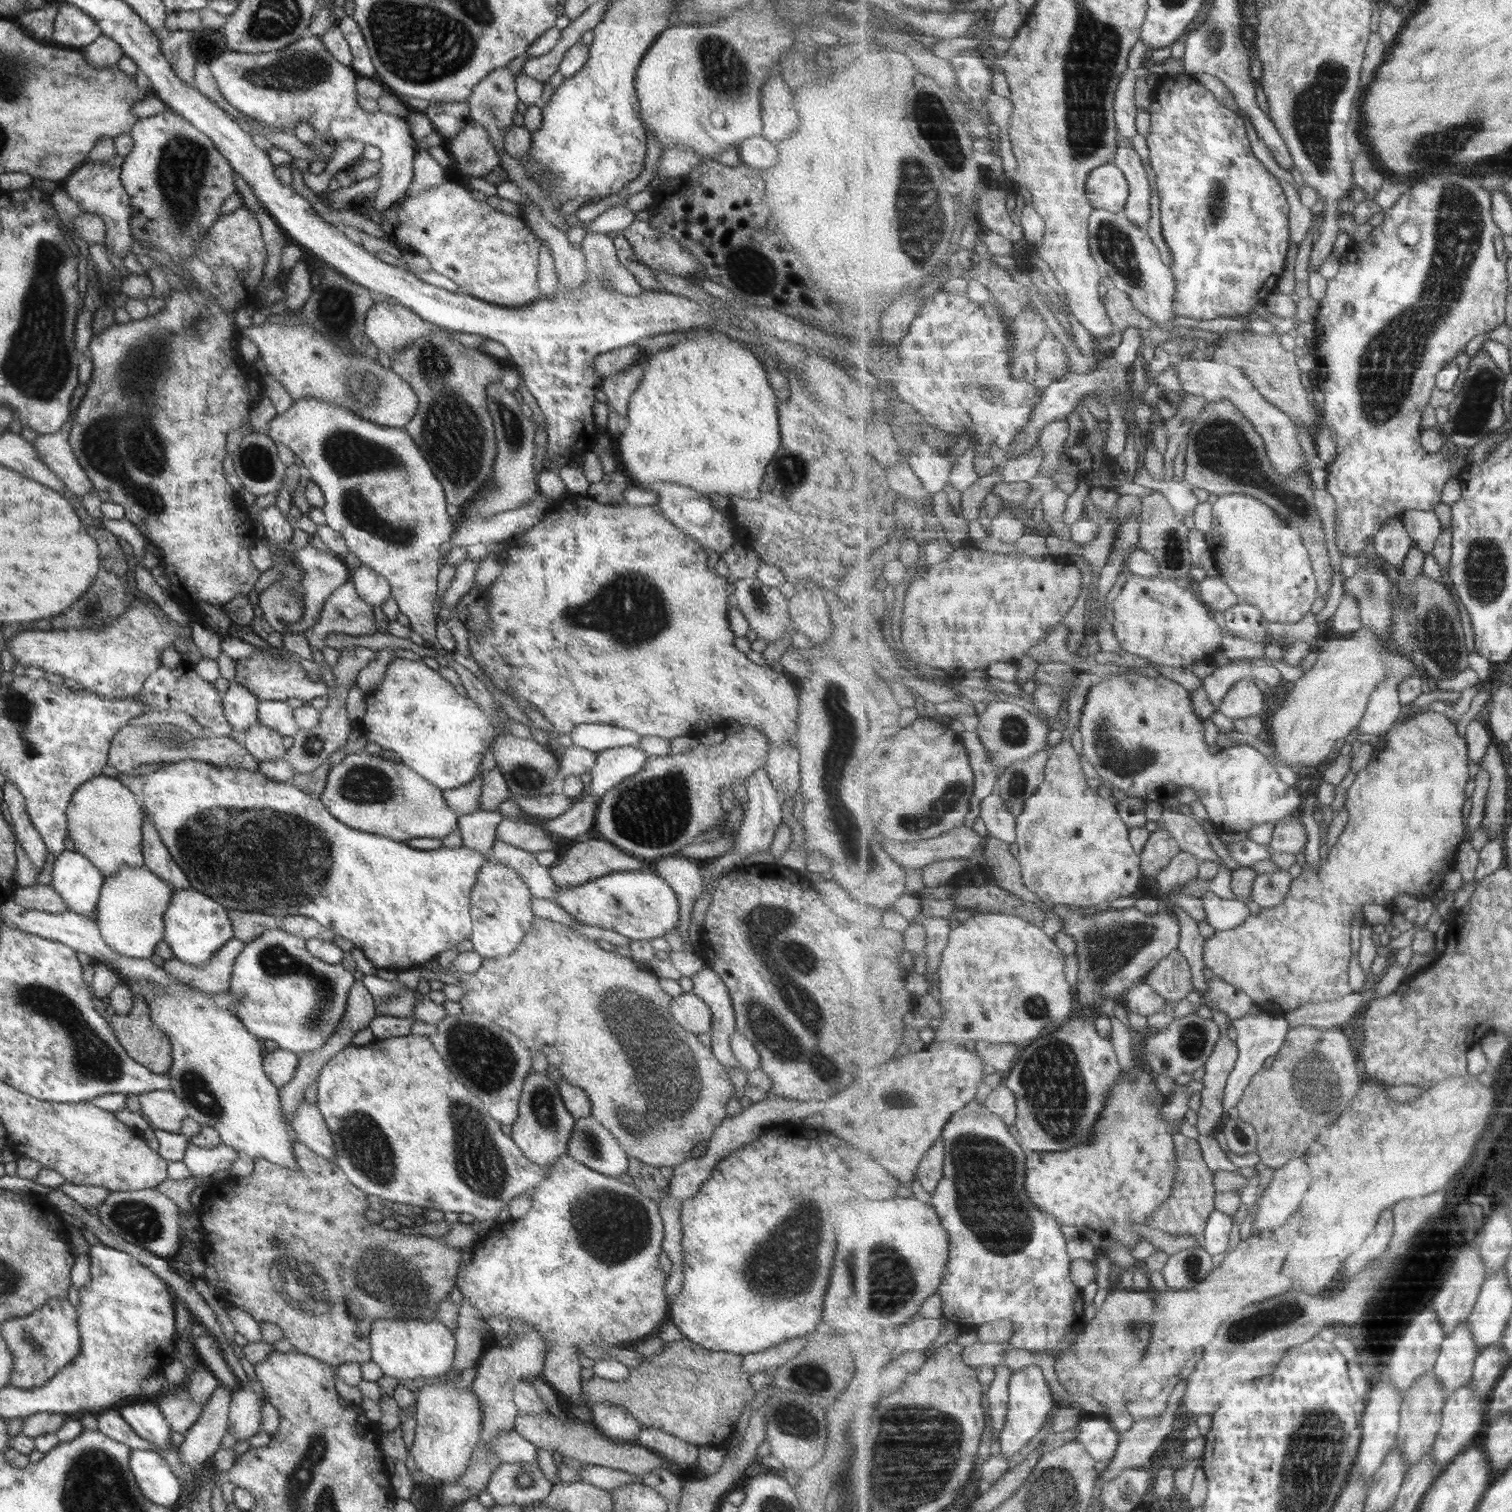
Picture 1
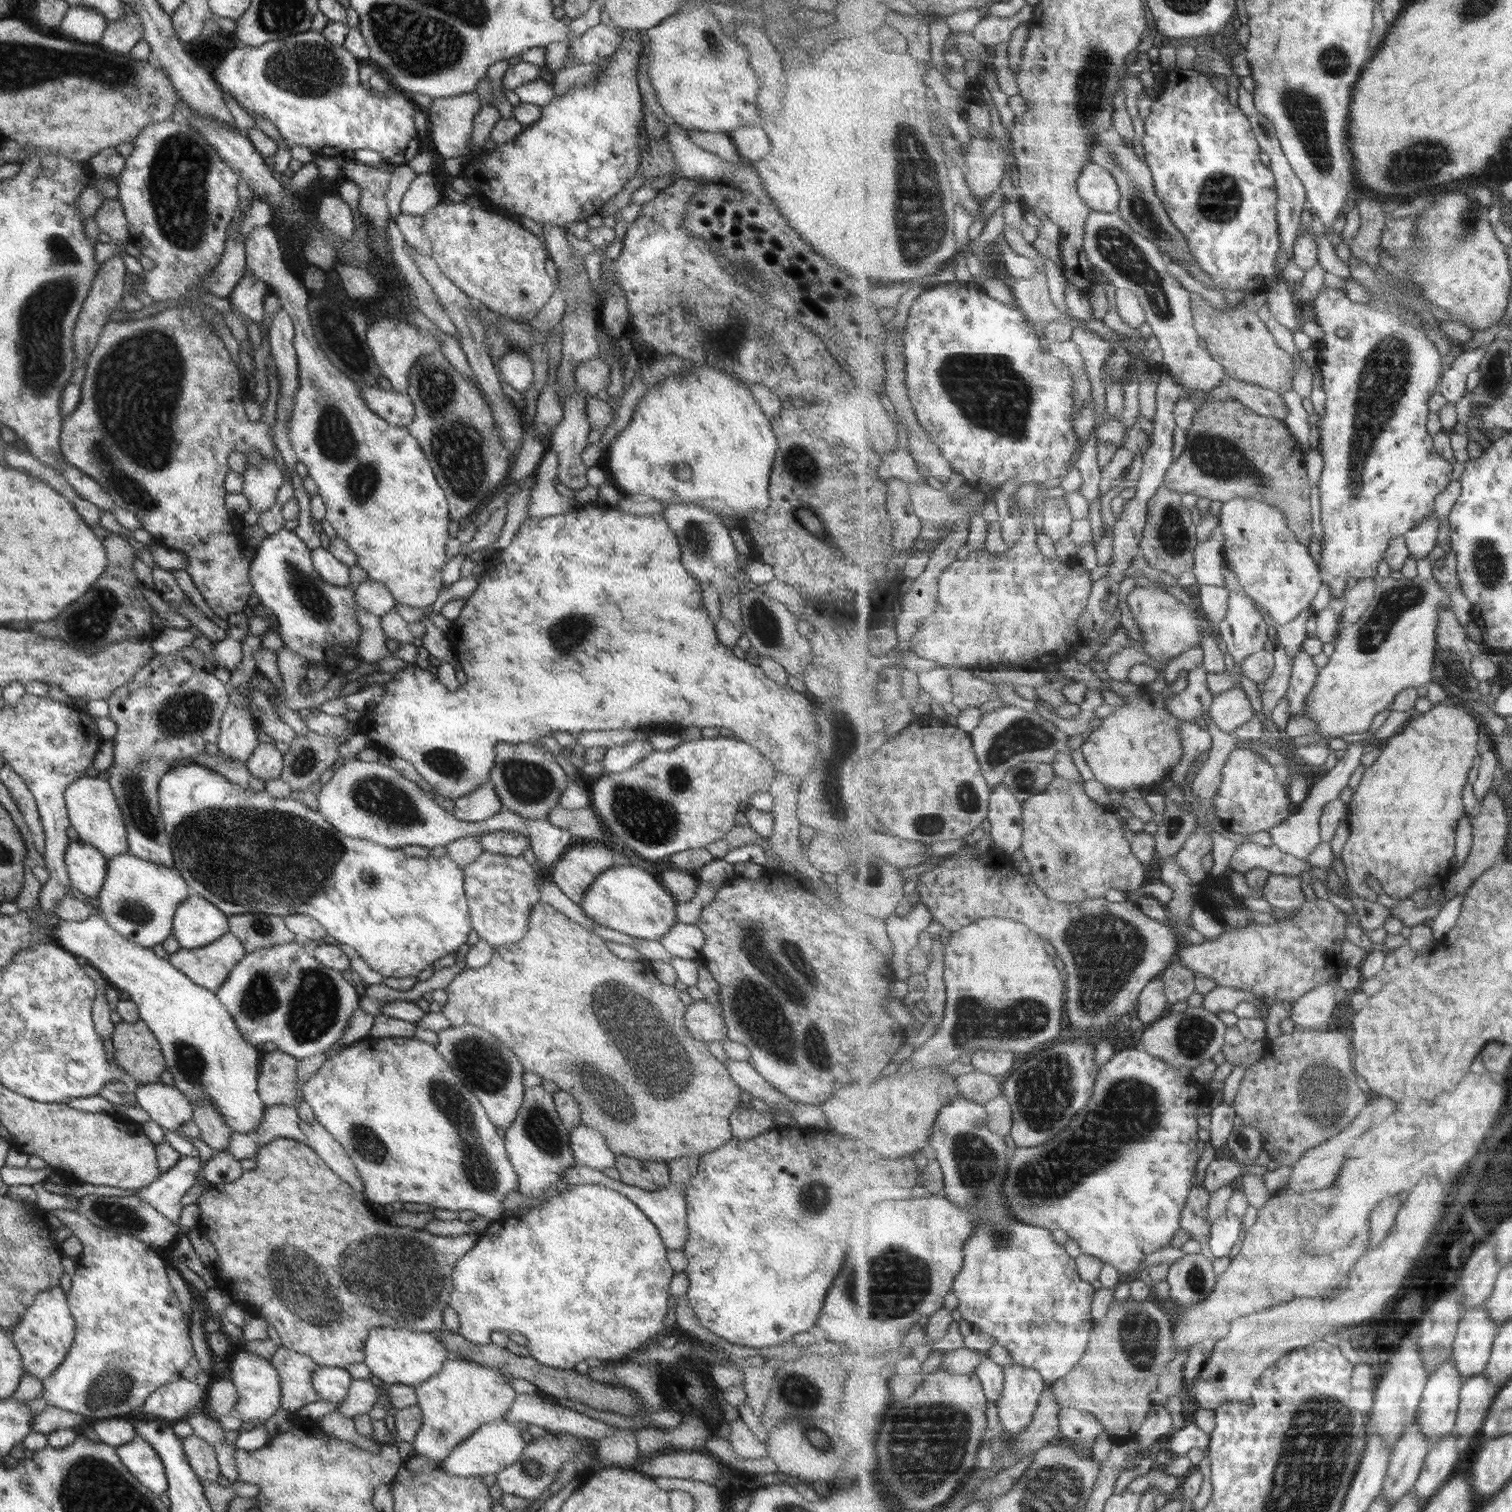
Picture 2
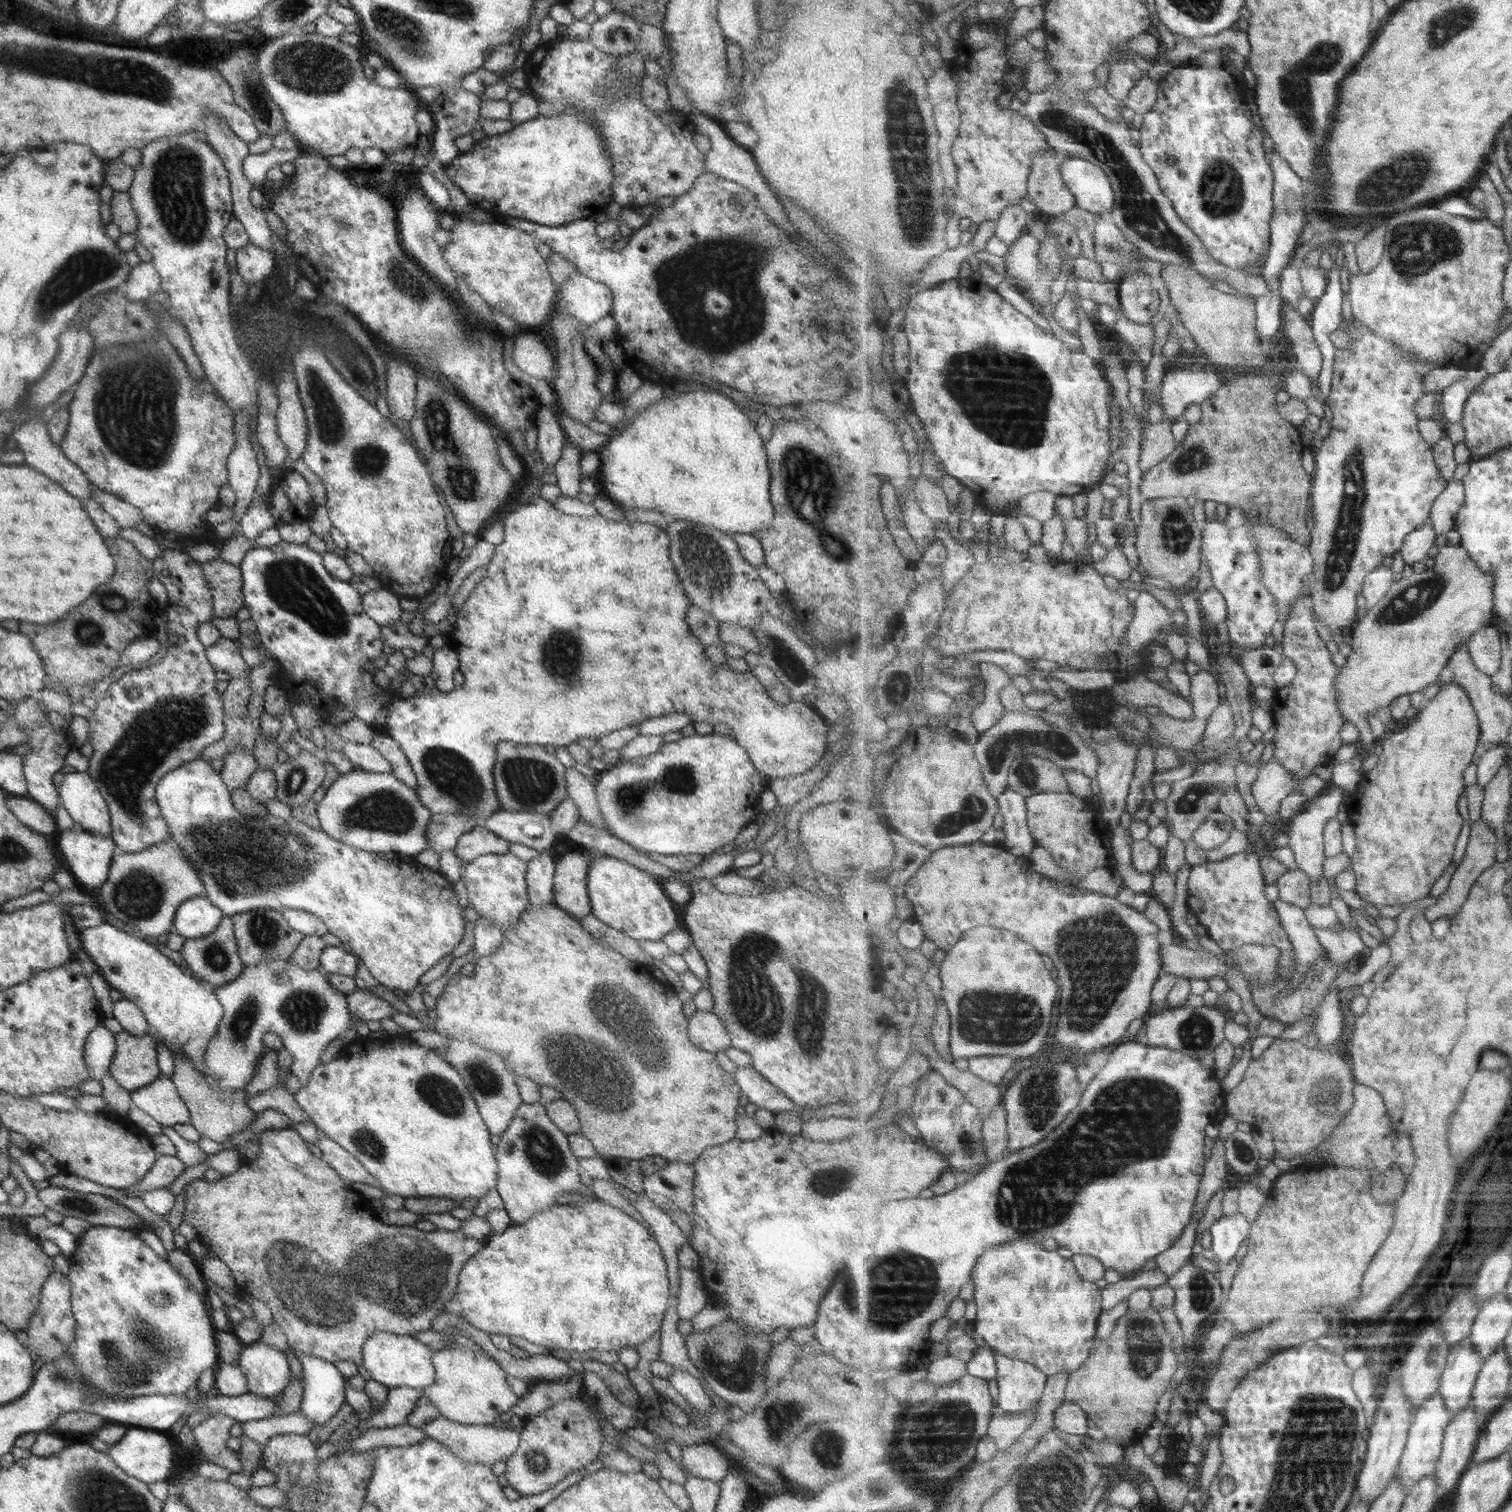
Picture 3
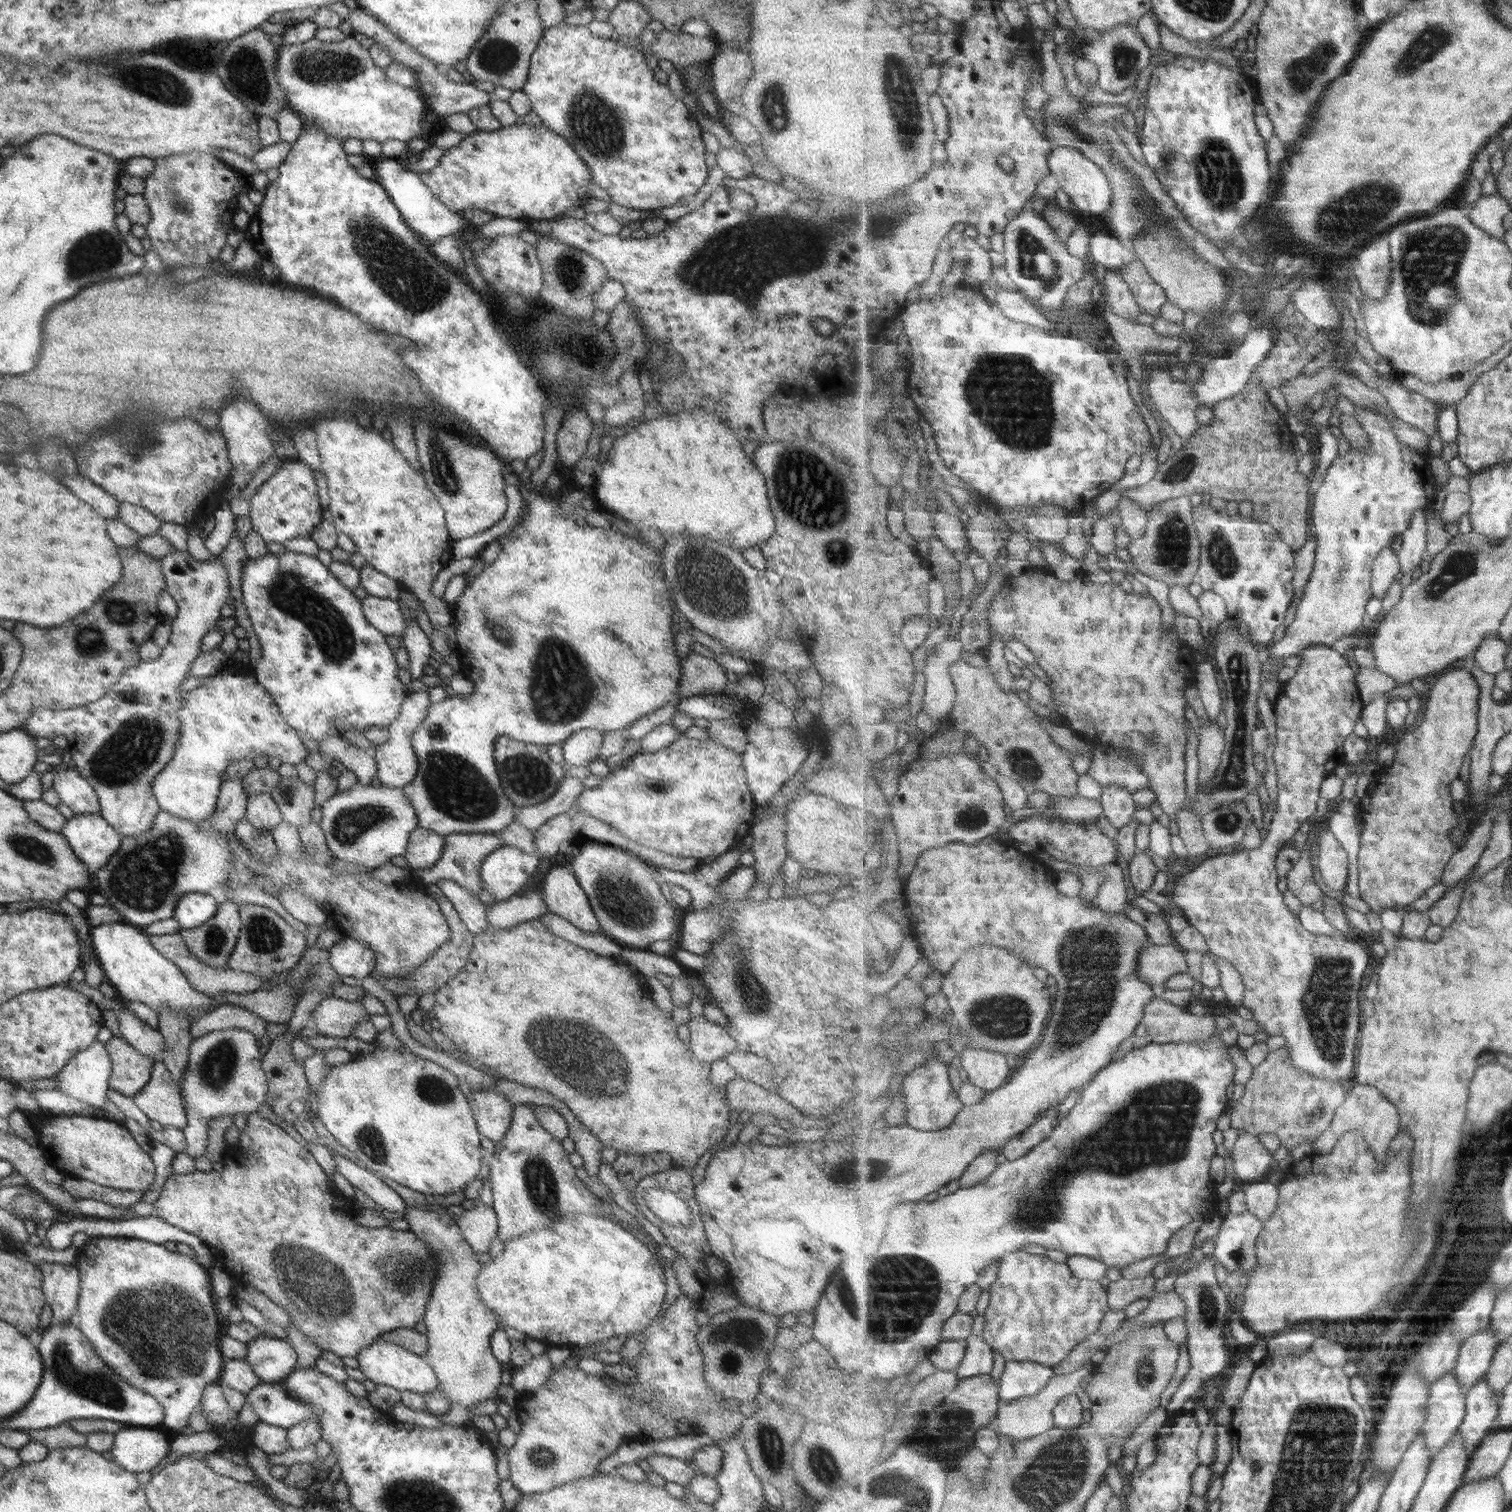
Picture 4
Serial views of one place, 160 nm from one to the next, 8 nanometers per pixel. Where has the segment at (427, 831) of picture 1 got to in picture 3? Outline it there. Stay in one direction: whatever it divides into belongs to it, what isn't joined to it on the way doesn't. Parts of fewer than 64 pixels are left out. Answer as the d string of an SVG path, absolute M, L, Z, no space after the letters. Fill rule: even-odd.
M355 769L351 773L339 775L329 785L321 801L316 803L316 815L320 829L329 838L363 852L392 852L396 856L415 856L428 848L424 828L432 813L417 800L412 788L405 786L391 773L369 773ZM500 809L490 814L482 826L509 843L519 843L536 851L545 850L556 839L553 824L546 814Z

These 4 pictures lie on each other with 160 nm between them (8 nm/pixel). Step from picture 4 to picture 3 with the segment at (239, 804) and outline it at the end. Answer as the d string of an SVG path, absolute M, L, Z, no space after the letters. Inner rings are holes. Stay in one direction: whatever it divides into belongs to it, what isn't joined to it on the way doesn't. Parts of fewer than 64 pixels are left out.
M234 746L223 759L223 769L220 771L222 783L229 793L236 788L244 788L247 779L257 770L257 763L252 752L244 746ZM169 836L141 851L116 851L112 854L105 882L94 893L98 907L145 936L157 938L173 931L177 907L191 897L202 896L204 888L197 871Z

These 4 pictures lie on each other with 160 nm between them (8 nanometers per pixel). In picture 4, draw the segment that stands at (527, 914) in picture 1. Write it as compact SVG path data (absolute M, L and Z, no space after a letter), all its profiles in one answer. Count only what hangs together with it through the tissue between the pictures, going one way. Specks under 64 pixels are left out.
M504 841L481 862L477 883L492 894L494 902L513 896L535 872L540 857L506 845Z

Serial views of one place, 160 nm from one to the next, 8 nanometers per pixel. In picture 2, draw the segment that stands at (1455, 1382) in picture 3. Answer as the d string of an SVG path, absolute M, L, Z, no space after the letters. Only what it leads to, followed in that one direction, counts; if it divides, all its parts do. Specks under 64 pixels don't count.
M1486 1304L1469 1308L1463 1314L1453 1354L1456 1367L1465 1378L1464 1382L1487 1368L1500 1328L1501 1324L1496 1323Z

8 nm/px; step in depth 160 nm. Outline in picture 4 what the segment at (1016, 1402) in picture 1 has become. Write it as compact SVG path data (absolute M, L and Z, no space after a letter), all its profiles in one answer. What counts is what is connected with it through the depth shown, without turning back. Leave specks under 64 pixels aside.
M1005 1361L1000 1377L1000 1400L1012 1401L1039 1394L1051 1380L1053 1367L1033 1361Z

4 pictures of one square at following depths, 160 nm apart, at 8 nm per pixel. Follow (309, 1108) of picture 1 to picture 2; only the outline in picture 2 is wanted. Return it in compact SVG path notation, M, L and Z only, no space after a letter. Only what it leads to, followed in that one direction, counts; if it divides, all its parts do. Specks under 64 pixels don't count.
M316 1121L297 1123L303 1136L307 1138L307 1146L332 1170L343 1182L357 1192L363 1190L360 1174L351 1159L344 1153L338 1142Z

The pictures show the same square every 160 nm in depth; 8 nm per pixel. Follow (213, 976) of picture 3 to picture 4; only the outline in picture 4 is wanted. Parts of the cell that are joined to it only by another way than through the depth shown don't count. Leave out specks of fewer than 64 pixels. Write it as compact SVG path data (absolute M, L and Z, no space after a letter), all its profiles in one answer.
M225 901L217 904L215 912L211 918L208 918L201 925L193 928L183 928L178 930L181 938L185 941L189 952L197 957L197 962L203 962L207 966L227 967L228 954L233 950L236 943L238 932L241 926L240 916L238 913L238 906L230 901Z

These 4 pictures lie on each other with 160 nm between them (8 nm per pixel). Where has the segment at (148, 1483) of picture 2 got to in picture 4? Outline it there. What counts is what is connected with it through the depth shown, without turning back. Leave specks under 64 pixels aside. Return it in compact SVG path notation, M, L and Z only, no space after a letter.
M131 1427L114 1433L110 1452L114 1464L135 1475L153 1470L169 1446L162 1429Z

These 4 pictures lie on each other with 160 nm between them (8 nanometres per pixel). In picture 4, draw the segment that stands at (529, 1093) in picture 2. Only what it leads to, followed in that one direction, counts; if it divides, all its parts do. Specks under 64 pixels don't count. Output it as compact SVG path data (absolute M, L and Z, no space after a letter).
M517 1104L512 1110L512 1121L504 1137L494 1146L491 1163L489 1164L488 1182L492 1189L492 1209L496 1214L496 1237L502 1243L507 1240L535 1232L540 1228L549 1228L554 1222L568 1214L591 1214L601 1217L602 1214L612 1214L616 1223L630 1231L640 1230L639 1220L617 1205L610 1205L603 1199L598 1199L585 1188L581 1180L575 1176L575 1168L568 1161L568 1153L563 1150L560 1141L553 1138L543 1127L535 1122L535 1115L529 1106Z

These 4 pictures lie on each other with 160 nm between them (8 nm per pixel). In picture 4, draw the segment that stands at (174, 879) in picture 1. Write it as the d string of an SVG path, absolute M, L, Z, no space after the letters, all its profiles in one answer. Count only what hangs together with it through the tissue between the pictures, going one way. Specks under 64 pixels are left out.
M175 551L159 562L166 584L164 591L173 598L178 608L175 618L165 620L169 623L171 633L167 644L160 649L159 656L155 660L140 660L135 666L126 668L118 681L95 702L65 710L36 708L19 728L35 739L39 737L51 740L55 736L66 738L70 758L75 763L73 770L79 773L95 791L98 797L98 812L121 837L145 832L150 827L154 814L160 810L150 784L157 772L160 772L171 760L180 723L177 711L184 693L178 690L178 686L188 673L191 661L200 654L201 639L205 633L215 627L221 609L230 596L228 572L221 566L217 557L202 562L194 560L183 552Z

